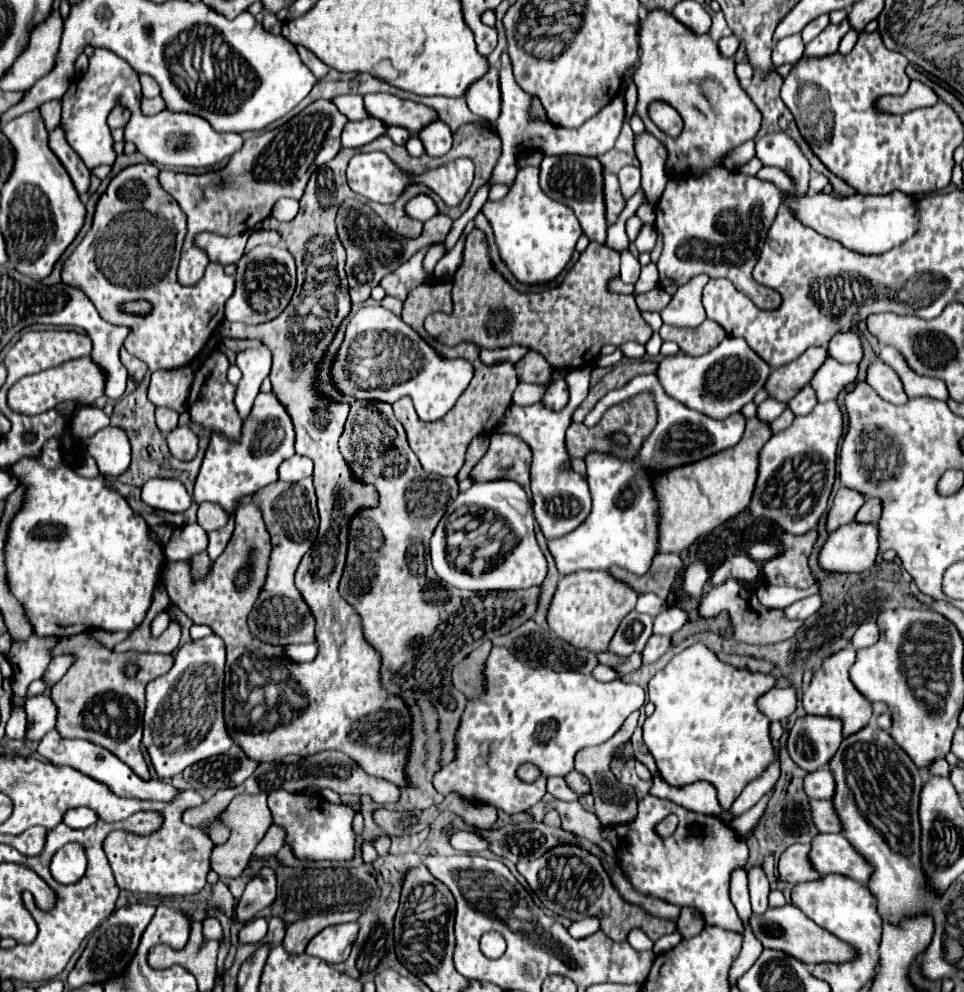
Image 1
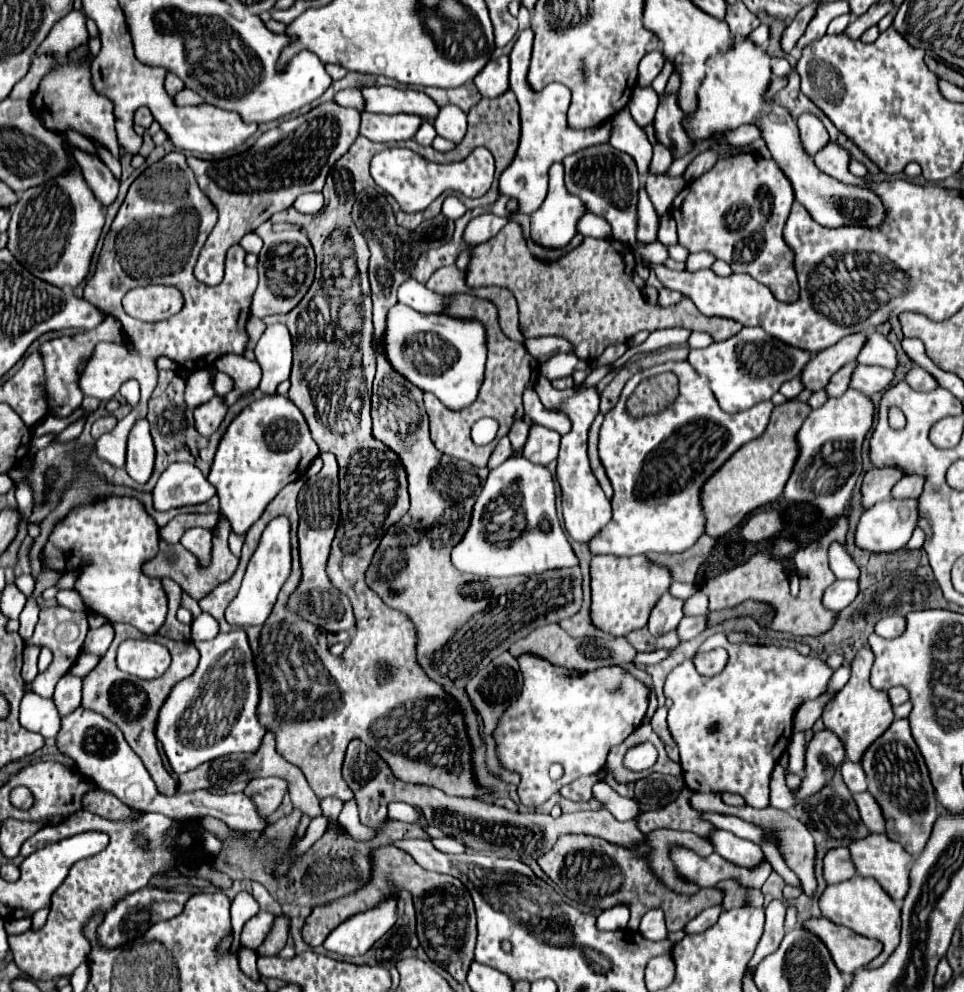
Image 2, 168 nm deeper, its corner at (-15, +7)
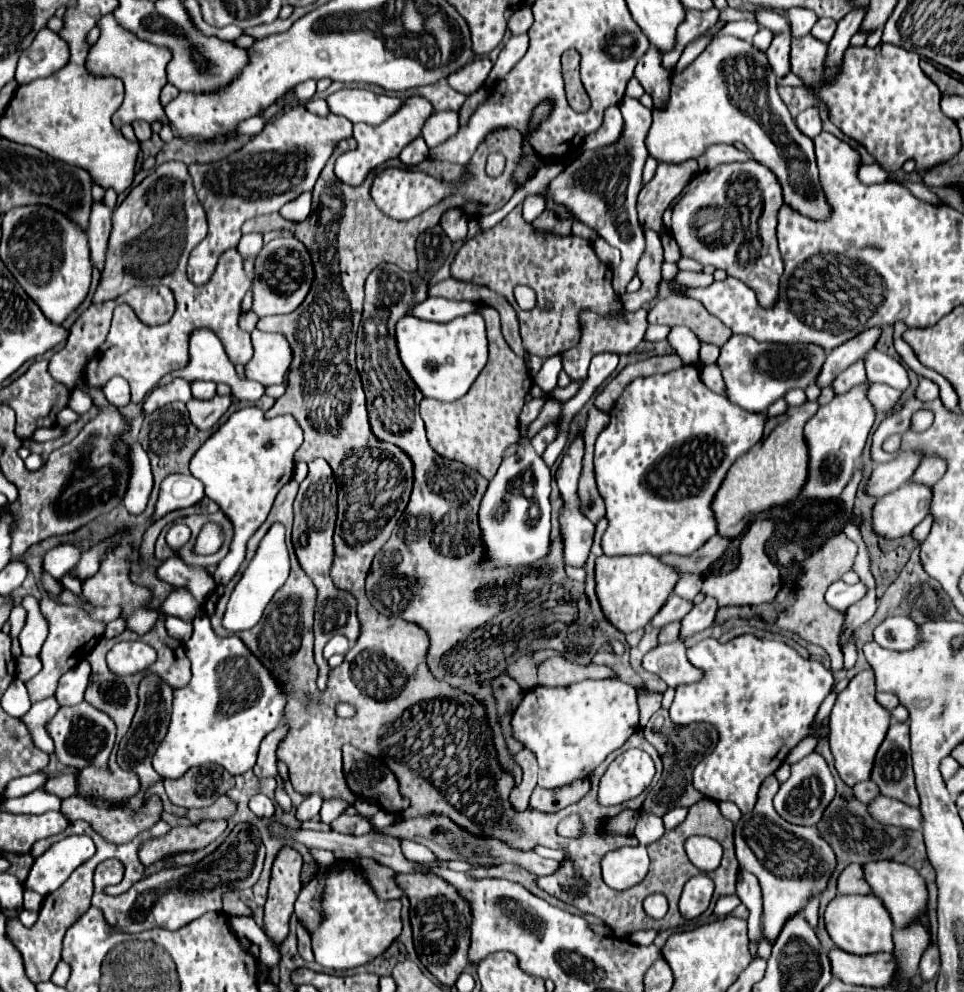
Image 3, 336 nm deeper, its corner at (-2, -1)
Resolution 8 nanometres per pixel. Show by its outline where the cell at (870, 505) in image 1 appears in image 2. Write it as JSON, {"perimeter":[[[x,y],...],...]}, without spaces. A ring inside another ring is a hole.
{"perimeter":[[[903,476],[903,480],[899,480],[899,484],[895,484],[895,488],[891,490],[891,498],[915,498],[919,496],[923,490],[923,478],[921,476]]]}

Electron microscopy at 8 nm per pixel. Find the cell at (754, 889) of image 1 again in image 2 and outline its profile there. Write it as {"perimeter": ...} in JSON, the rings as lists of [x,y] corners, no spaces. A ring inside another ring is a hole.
{"perimeter":[[[773,900],[769,902],[769,906],[765,906],[765,932],[761,936],[761,942],[749,962],[751,970],[757,968],[757,964],[771,952],[775,952],[785,936],[785,904],[781,900]]]}

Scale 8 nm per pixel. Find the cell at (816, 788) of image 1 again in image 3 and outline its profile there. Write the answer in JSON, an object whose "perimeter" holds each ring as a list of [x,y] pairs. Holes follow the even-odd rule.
{"perimeter":[[[868,780],[868,782],[858,782],[852,790],[854,790],[854,796],[858,796],[858,800],[860,800],[860,802],[866,802],[866,804],[880,794],[880,792],[878,792],[878,786],[876,786],[872,780]]]}

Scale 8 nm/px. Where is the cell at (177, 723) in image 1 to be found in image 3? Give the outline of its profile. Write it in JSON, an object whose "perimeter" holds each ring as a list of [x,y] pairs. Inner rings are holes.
{"perimeter":[[[202,606],[198,608],[198,614],[194,618],[194,634],[184,644],[184,648],[186,656],[190,656],[192,662],[192,680],[184,688],[174,690],[172,720],[166,738],[160,742],[154,754],[154,770],[162,778],[180,778],[188,768],[206,762],[220,764],[230,774],[244,774],[252,770],[256,764],[256,754],[262,738],[286,722],[286,692],[280,680],[276,680],[276,676],[246,648],[246,644],[242,644],[240,638],[220,638],[212,630],[208,614]]]}

